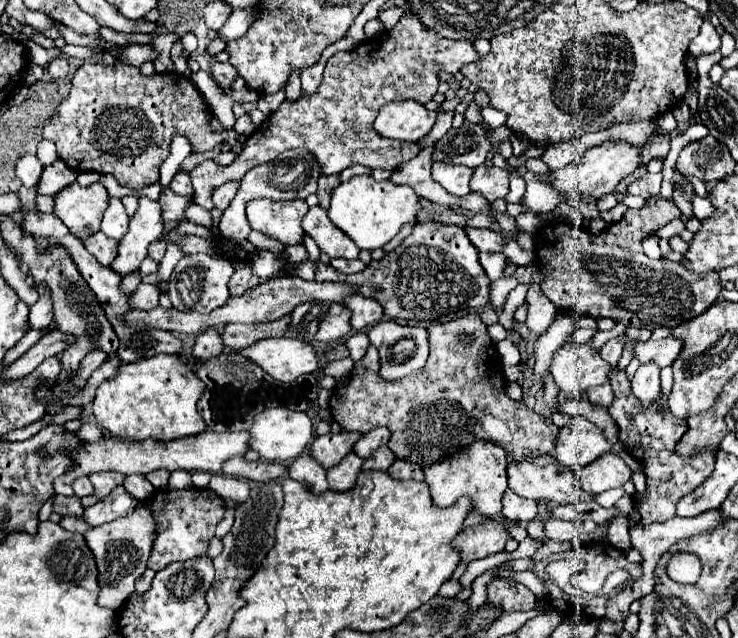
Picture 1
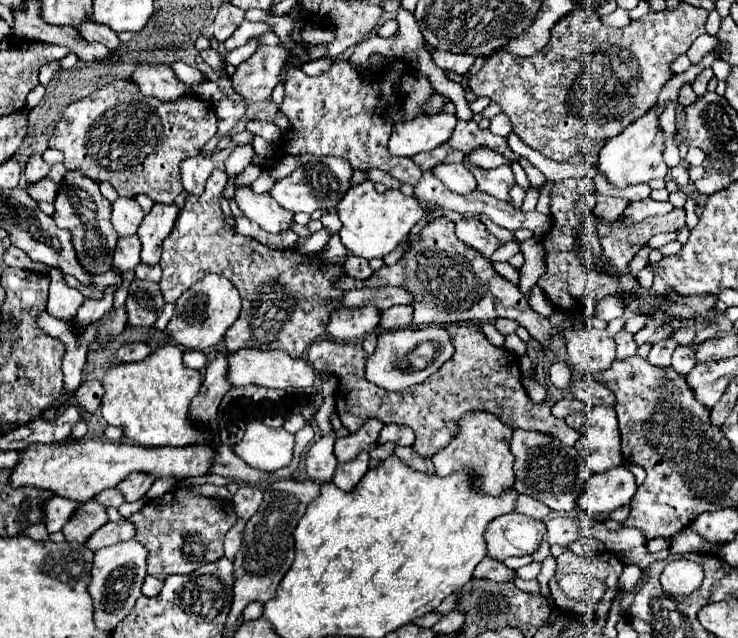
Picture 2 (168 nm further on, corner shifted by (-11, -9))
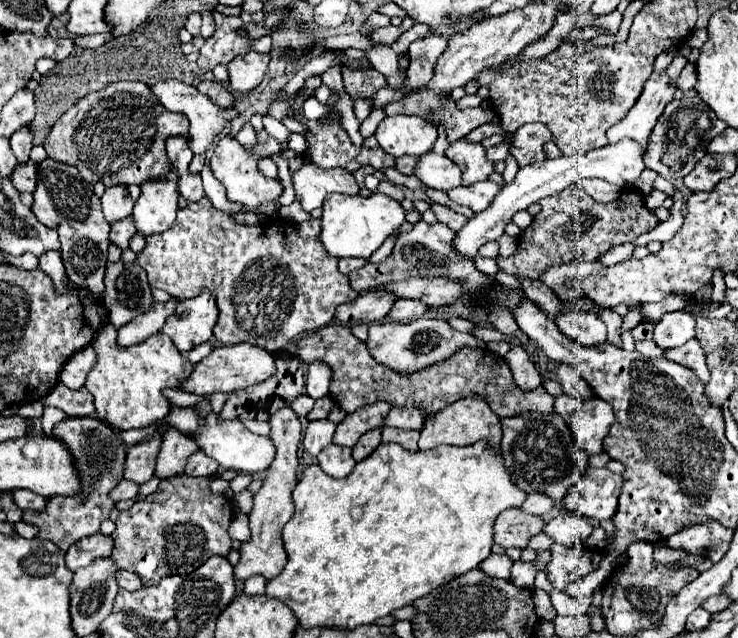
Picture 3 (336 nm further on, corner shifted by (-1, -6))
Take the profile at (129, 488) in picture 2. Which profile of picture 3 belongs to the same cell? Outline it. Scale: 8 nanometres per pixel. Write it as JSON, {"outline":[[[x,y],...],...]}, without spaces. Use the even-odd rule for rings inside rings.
{"outline":[[[151,437],[147,441],[129,447],[125,457],[123,479],[133,481],[137,485],[147,483],[155,475],[155,461],[157,461],[159,447],[161,447],[161,437]]]}

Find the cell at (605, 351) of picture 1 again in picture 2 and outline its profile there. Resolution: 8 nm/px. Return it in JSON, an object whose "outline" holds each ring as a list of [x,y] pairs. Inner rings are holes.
{"outline":[[[621,330],[615,334],[615,342],[617,342],[617,358],[629,358],[637,354],[637,344],[633,340],[633,334]]]}

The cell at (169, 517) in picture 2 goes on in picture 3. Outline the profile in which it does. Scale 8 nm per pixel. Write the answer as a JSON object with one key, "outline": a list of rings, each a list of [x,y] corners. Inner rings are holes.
{"outline":[[[171,477],[161,481],[153,495],[121,511],[111,553],[117,567],[137,573],[145,585],[157,585],[167,575],[195,571],[213,555],[227,557],[231,549],[227,527],[233,517],[233,505],[223,493],[211,493],[209,483],[209,477]]]}

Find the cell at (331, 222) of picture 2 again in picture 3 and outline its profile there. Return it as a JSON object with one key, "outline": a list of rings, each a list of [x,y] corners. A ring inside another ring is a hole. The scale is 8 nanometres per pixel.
{"outline":[[[207,197],[177,211],[173,225],[157,235],[149,235],[143,253],[137,263],[147,271],[149,285],[167,291],[169,295],[183,299],[193,297],[201,287],[213,291],[219,307],[219,321],[215,325],[215,339],[223,345],[249,343],[263,347],[269,353],[283,353],[301,335],[317,331],[333,321],[333,311],[341,303],[357,299],[357,291],[351,289],[347,275],[339,273],[337,257],[329,255],[321,245],[321,221],[309,219],[293,223],[285,219],[271,221],[261,227],[249,227],[237,223],[231,215],[217,211]]]}

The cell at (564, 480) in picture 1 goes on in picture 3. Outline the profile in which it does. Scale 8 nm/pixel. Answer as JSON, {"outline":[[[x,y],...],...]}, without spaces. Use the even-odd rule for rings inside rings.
{"outline":[[[525,413],[501,419],[501,429],[501,455],[505,469],[509,471],[513,483],[525,493],[543,493],[555,503],[561,503],[573,483],[577,483],[577,479],[581,479],[589,467],[585,451],[573,443],[573,431],[569,431],[569,423],[557,417],[557,413]]]}

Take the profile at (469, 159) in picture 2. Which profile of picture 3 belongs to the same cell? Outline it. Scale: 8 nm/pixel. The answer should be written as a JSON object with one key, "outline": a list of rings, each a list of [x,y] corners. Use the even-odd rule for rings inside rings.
{"outline":[[[503,141],[501,145],[497,145],[497,147],[491,147],[489,151],[487,151],[487,159],[489,161],[505,161],[505,157],[507,157],[507,151],[509,151],[509,143],[507,141]]]}

